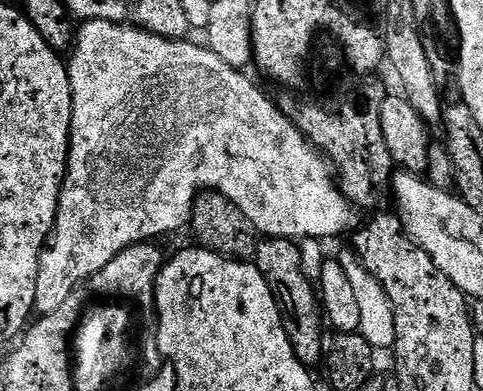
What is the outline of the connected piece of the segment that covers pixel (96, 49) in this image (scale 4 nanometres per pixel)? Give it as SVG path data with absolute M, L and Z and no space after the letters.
M90 19L82 22L75 31L75 42L67 59L69 80L73 90L73 112L71 113L71 133L69 134L69 160L65 170L65 180L61 186L61 196L57 206L57 220L53 233L49 236L48 244L41 252L39 261L39 277L35 281L35 301L33 302L38 316L50 315L71 297L71 293L80 283L85 282L107 261L111 261L123 249L132 243L143 243L156 240L156 235L169 235L181 226L188 224L193 217L193 203L202 191L218 191L240 209L253 222L255 229L262 236L285 238L294 241L302 239L320 239L330 241L345 230L356 232L358 212L354 204L345 198L340 191L338 180L330 160L318 151L305 134L297 128L296 122L289 119L248 79L244 70L237 70L225 61L220 60L208 46L189 43L185 39L164 39L155 33L145 31L142 27L134 27L127 23L112 23Z

